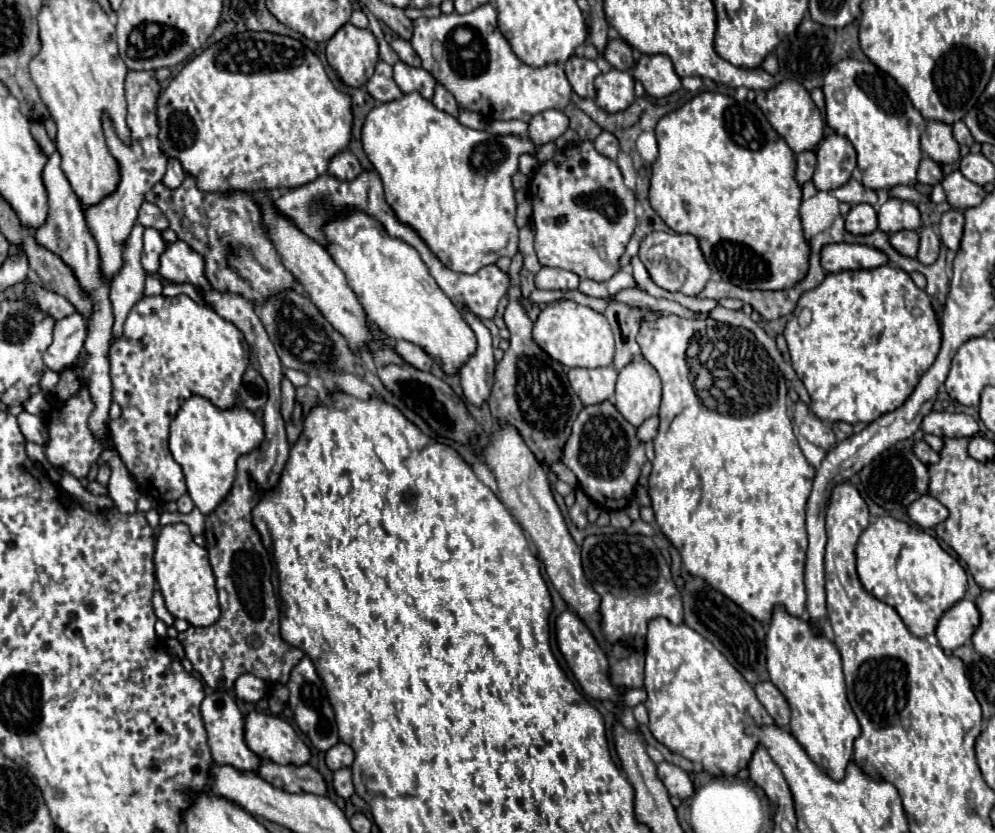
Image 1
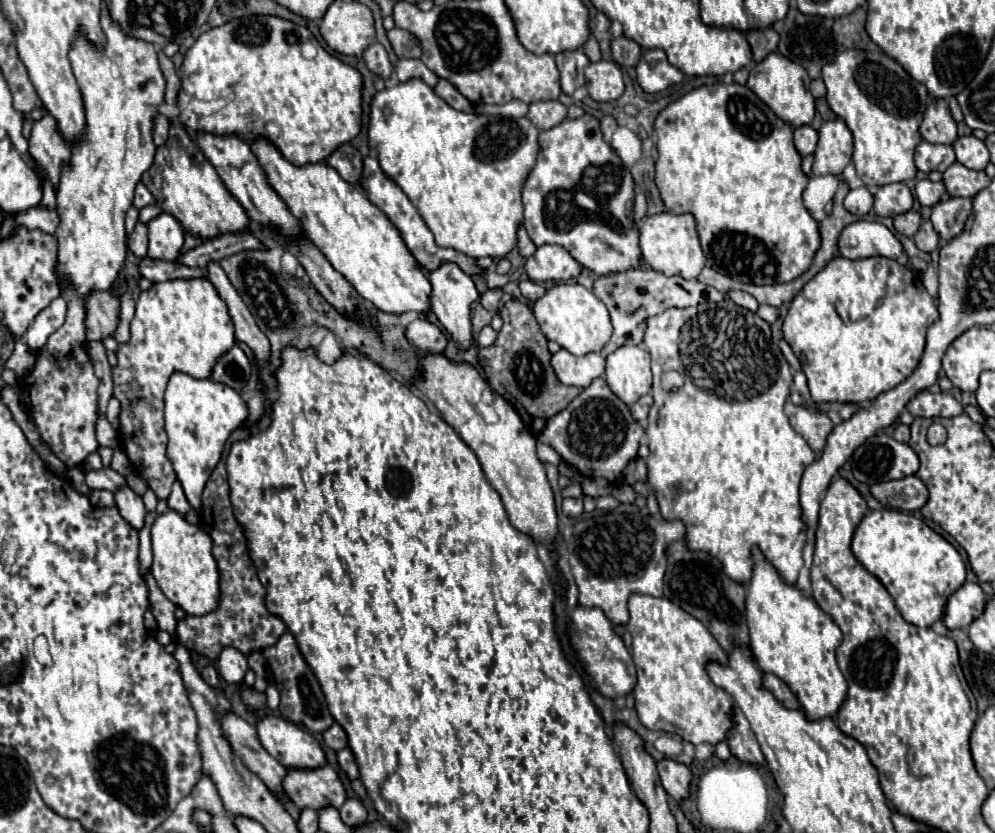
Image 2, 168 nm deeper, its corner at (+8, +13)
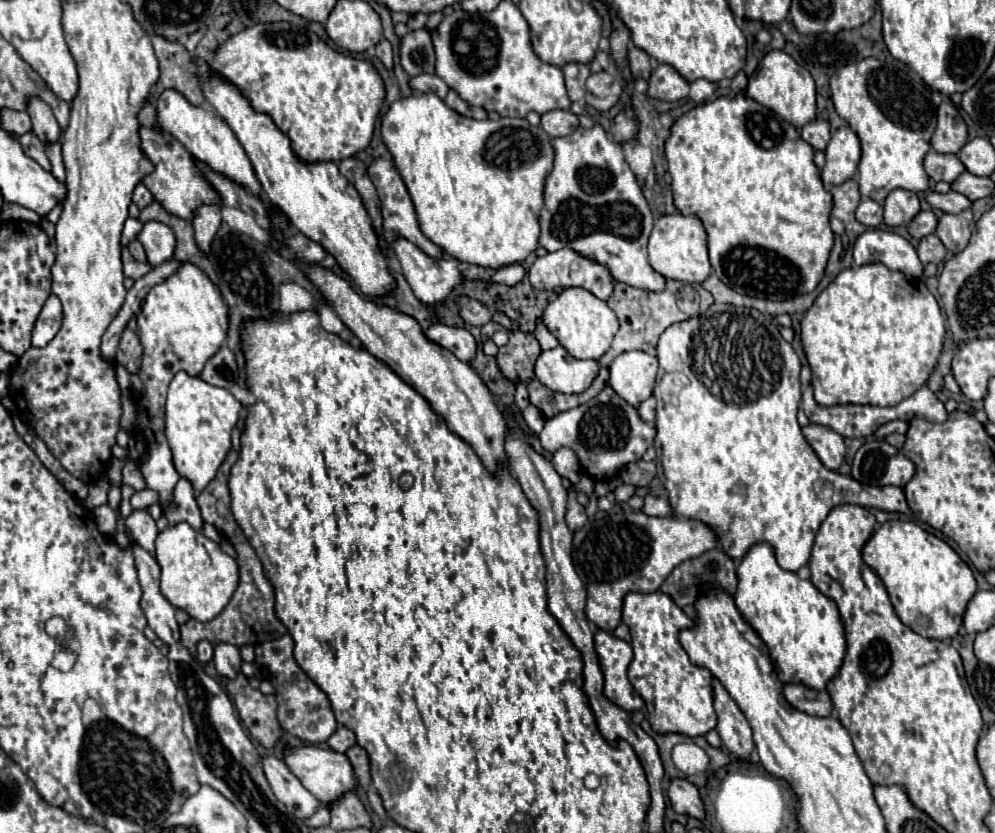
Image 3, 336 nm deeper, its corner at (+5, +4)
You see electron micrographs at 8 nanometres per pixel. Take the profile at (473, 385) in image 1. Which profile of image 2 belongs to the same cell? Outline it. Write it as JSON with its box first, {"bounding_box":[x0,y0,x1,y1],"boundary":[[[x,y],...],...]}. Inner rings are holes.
{"bounding_box":[426,264,480,352],"boundary":[[[444,264],[434,272],[426,272],[432,284],[432,312],[438,316],[442,322],[444,330],[450,334],[454,340],[456,348],[466,352],[474,344],[474,334],[472,334],[472,316],[470,316],[470,306],[480,298],[474,282],[470,276],[466,276],[456,264]]]}

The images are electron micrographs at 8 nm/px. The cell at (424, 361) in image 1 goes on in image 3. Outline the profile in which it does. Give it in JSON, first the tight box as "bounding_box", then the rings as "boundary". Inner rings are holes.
{"bounding_box":[425,323,477,363],"boundary":[[[435,323],[425,333],[431,341],[449,349],[457,359],[465,363],[469,363],[477,353],[477,341],[465,327],[449,327],[443,323]]]}

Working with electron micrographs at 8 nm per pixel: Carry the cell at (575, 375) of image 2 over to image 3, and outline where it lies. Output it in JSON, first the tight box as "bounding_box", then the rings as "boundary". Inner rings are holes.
{"bounding_box":[535,345,599,393],"boundary":[[[563,345],[543,351],[535,361],[535,377],[551,391],[583,393],[595,379],[599,365],[591,359],[575,359]]]}

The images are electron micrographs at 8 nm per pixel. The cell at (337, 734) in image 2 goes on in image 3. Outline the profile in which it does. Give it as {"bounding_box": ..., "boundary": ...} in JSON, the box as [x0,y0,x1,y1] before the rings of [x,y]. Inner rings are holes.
{"bounding_box":[327,727,357,753],"boundary":[[[339,727],[329,739],[327,739],[327,745],[333,749],[333,751],[339,751],[339,753],[345,753],[349,747],[353,747],[357,741],[355,741],[355,733],[347,727]]]}

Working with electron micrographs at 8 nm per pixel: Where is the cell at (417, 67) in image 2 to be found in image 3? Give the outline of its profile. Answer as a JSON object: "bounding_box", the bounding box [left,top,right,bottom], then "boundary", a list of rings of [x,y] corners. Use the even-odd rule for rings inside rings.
{"bounding_box":[411,73,449,99],"boundary":[[[427,73],[413,77],[411,79],[411,89],[413,91],[421,91],[421,93],[435,93],[441,99],[445,99],[447,97],[447,91],[449,91],[447,83],[441,77],[427,75]]]}

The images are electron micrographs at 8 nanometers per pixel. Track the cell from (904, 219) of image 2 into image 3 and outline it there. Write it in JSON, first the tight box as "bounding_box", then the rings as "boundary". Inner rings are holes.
{"bounding_box":[909,211,937,239],"boundary":[[[921,211],[911,223],[909,223],[909,233],[915,239],[923,239],[925,235],[931,235],[937,227],[937,215],[933,211]]]}

